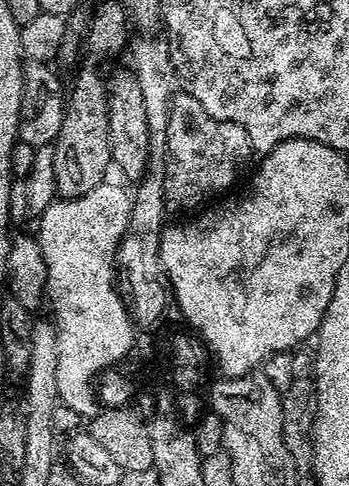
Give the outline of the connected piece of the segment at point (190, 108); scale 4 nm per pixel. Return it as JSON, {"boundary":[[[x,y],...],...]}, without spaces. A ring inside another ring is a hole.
{"boundary":[[[177,91],[169,102],[166,151],[165,204],[170,210],[185,213],[216,202],[220,193],[236,183],[251,154],[251,146],[243,129],[233,121],[214,120],[192,95]]]}

